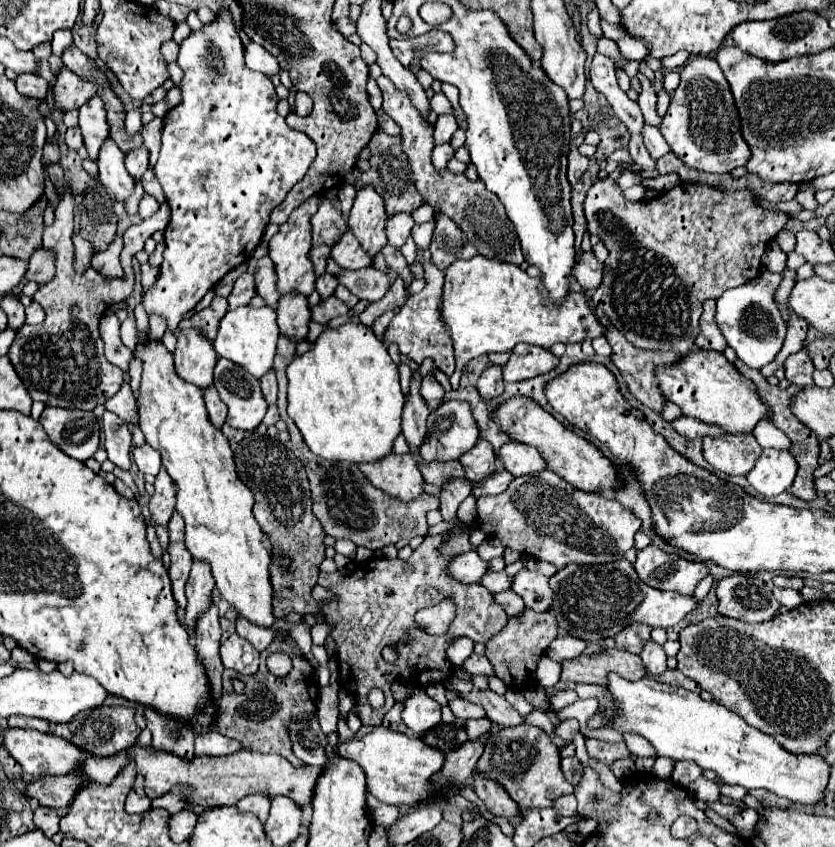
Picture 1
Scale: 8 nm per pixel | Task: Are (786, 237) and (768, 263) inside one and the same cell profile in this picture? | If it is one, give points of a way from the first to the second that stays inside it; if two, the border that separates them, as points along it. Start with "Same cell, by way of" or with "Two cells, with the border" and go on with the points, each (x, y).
Two cells, with the border (774, 242), (787, 254)

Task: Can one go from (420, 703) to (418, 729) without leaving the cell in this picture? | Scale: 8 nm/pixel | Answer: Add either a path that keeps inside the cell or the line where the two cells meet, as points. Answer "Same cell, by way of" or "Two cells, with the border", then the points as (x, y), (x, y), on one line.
Same cell, by way of (419, 726)

